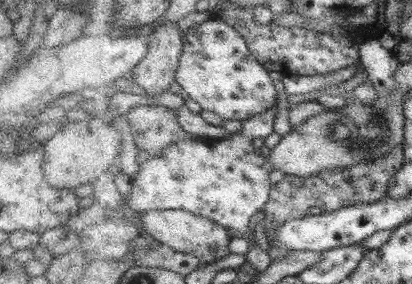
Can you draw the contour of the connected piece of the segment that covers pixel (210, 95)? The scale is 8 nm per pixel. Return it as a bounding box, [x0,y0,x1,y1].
[177,18,280,123]

